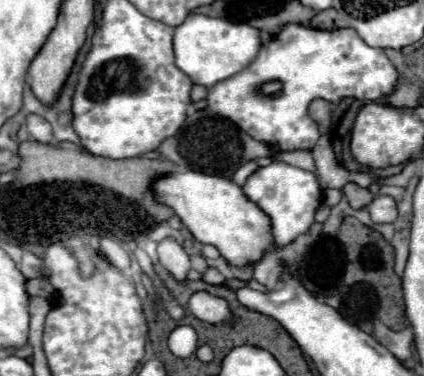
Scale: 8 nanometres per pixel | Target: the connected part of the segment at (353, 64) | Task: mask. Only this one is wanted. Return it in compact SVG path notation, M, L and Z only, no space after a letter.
M289 24L267 46L261 46L257 60L245 68L245 72L239 72L237 76L231 76L229 80L223 80L221 84L209 88L209 110L233 120L253 140L265 142L269 146L279 146L277 150L281 152L311 150L319 140L319 136L315 136L315 122L307 114L307 108L313 100L323 98L331 104L339 104L345 98L379 102L381 98L393 94L397 80L397 68L391 64L387 54L381 48L365 44L357 32L353 32L353 28L315 30L309 26Z

